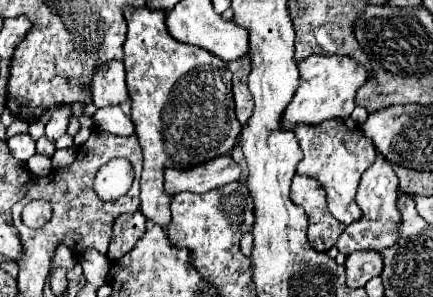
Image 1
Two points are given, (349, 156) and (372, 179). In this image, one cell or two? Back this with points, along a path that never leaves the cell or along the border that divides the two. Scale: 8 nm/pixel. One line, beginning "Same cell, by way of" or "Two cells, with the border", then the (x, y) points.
Two cells, with the border (346, 227), (354, 221), (361, 219), (361, 209), (355, 202), (357, 188), (361, 181), (361, 176), (373, 165), (378, 153)

